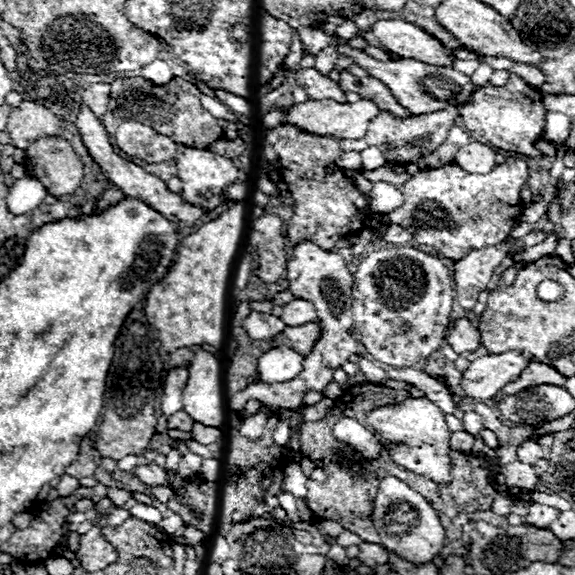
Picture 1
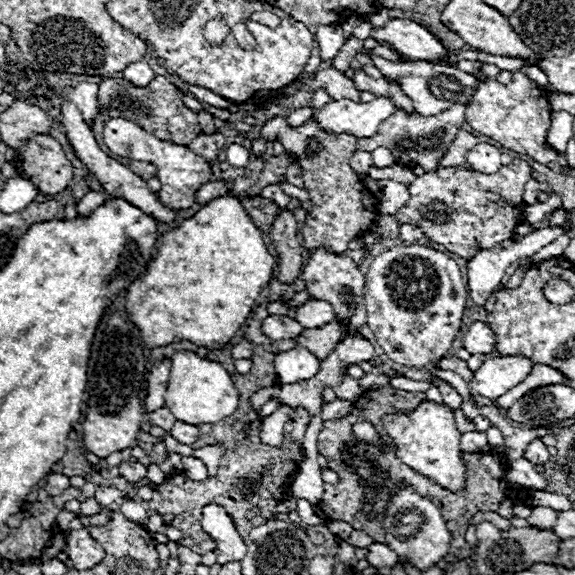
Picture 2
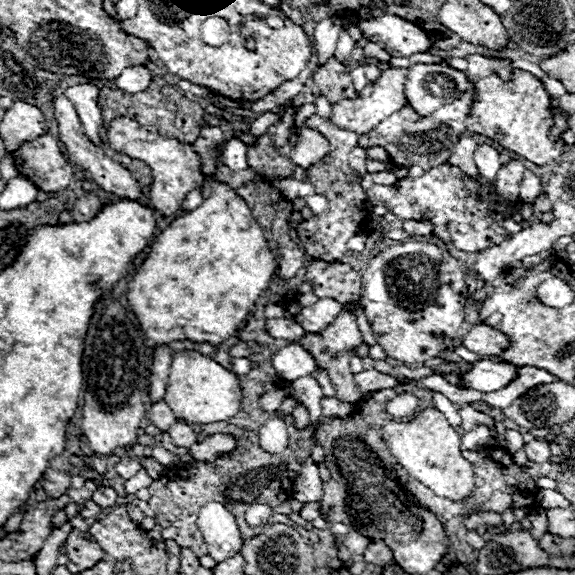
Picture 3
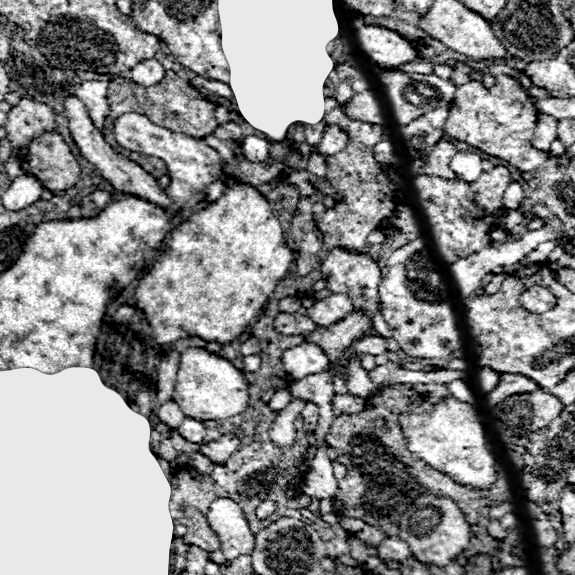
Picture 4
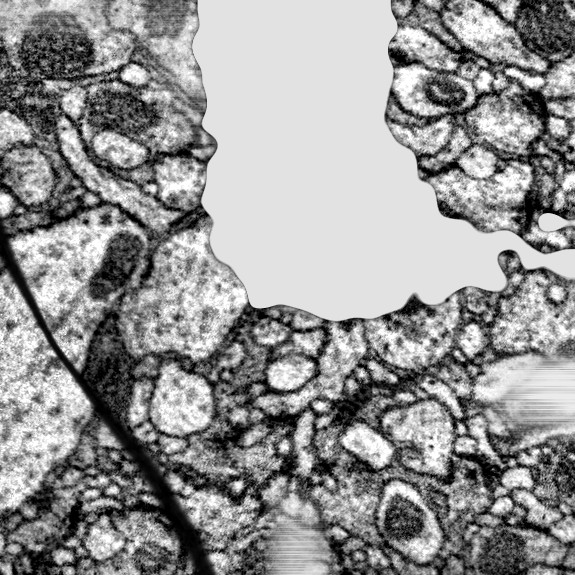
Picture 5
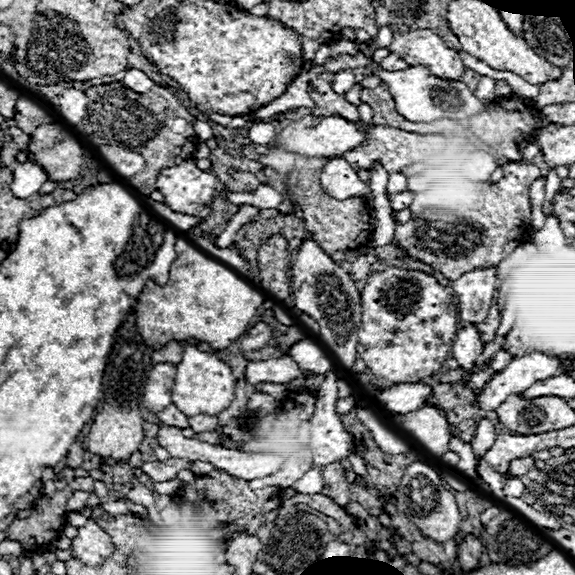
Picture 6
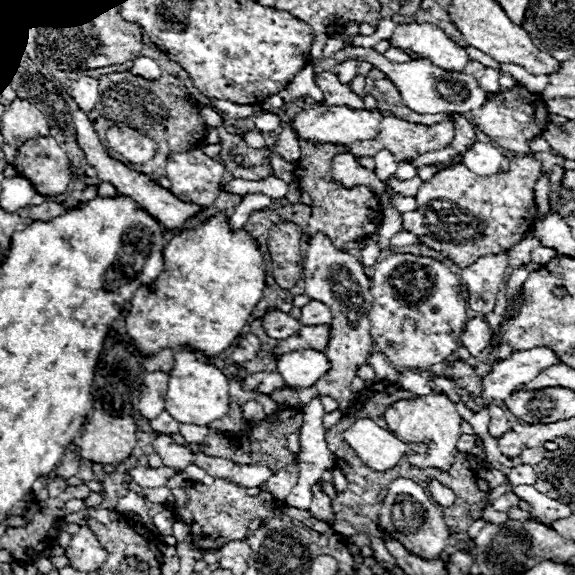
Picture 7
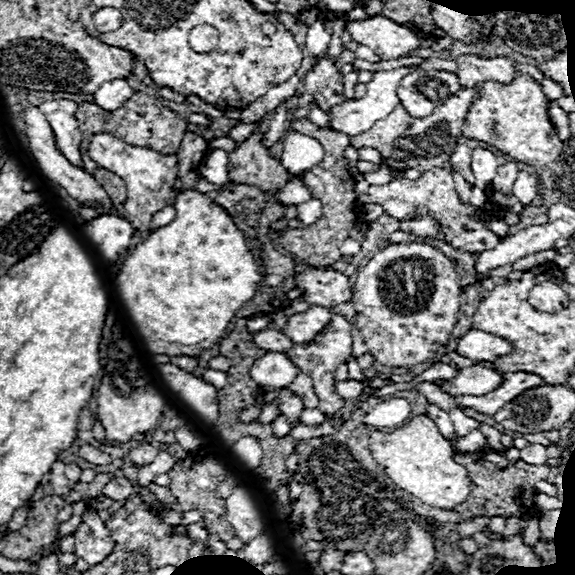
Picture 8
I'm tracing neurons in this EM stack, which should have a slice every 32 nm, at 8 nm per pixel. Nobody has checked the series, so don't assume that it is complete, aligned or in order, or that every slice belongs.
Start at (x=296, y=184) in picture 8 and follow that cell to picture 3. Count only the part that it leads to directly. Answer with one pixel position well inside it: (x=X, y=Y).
(x=290, y=189)

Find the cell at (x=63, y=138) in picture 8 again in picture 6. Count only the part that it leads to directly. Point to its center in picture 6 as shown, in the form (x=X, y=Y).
(x=74, y=103)

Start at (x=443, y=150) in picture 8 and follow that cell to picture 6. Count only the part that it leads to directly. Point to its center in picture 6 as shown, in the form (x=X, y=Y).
(x=394, y=149)

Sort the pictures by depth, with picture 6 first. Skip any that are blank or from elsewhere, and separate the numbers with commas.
6, 7, 5, 1, 2, 4, 3, 8

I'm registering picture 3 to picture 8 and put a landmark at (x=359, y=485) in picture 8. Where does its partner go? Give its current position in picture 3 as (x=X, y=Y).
(x=376, y=474)

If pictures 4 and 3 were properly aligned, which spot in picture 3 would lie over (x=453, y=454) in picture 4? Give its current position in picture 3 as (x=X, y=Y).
(x=432, y=461)

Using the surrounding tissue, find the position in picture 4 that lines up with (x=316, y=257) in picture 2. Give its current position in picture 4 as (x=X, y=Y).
(x=334, y=250)

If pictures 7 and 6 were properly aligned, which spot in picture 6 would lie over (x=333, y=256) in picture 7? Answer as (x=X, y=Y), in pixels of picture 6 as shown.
(x=323, y=268)

